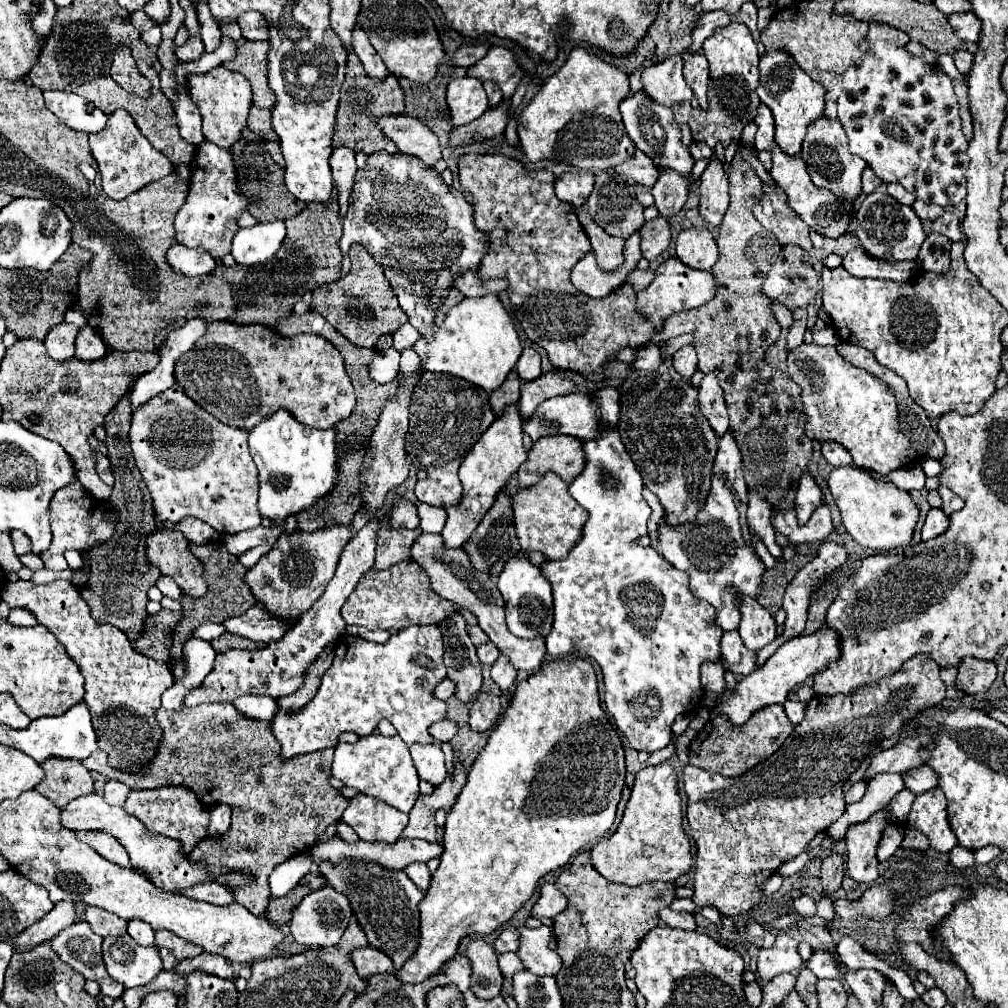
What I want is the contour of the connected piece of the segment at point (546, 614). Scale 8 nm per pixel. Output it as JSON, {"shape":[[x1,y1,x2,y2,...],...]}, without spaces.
{"shape":[[516,551,508,557,500,577,498,589,506,601,506,623,508,629,524,639,546,637,552,629,552,587,540,573,540,567,532,565,524,551]]}

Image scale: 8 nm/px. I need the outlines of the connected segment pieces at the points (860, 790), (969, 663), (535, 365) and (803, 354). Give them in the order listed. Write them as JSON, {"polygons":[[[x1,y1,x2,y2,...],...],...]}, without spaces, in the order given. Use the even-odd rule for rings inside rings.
{"polygons":[[[863,780,855,783,850,790,844,795,844,801,846,803,854,803,854,801,860,801,862,799,862,795,864,795,866,790,866,782]],[[966,657,958,665,956,687,964,693,984,693,996,679,994,661]],[[526,347,522,351,522,357,516,363,516,371,522,381,532,381,540,377,540,353,532,347]],[[800,345,788,353,788,375,802,387,810,439,842,443,858,467,870,467,878,473,890,473,916,459,910,441,898,429,898,409,890,389,864,369,838,357,834,347]]]}

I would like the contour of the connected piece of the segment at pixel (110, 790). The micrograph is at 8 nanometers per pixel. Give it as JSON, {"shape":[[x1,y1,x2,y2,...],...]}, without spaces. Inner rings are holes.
{"shape":[[108,781,104,787,104,799,108,805,124,805,128,793,130,793,130,787,120,781]]}

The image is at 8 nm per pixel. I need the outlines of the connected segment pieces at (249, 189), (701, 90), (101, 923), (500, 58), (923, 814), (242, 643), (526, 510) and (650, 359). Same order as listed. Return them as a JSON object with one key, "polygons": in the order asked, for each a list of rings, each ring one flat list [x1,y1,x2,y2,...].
{"polygons":[[[248,127,242,131,242,137,240,141,236,141,230,151,234,153,234,159,238,163,238,187,240,187,240,193,246,193,254,199,258,199,258,207,252,211,252,215,258,219,258,221,274,221,274,219,290,219,290,217,296,217,298,213,302,213,306,209,306,203,304,201,298,201,296,197,292,197,288,191,286,191,286,185,284,185,284,169,278,167,268,151,264,149,264,141,254,135]],[[684,51,684,77,690,83,694,95,698,97,698,103,702,109,706,109,706,85,708,85,708,59,696,51]],[[94,905,86,907,84,919,92,927,92,931,96,935,100,935,100,937,106,937,106,935,124,935,126,933,126,925,128,925,128,921,122,921,122,917,118,917,114,913,106,913,104,909,98,909]],[[492,47,484,59,468,69,468,75,480,81,494,81,502,89,504,97,512,97,522,79,522,69,510,49]],[[938,787,926,791,924,795,916,795,906,823,920,829,930,839,930,847,940,853,950,851,958,843,948,825,944,793]],[[222,633,218,639,212,641,212,647,216,653,226,653,230,649,262,649,264,645,238,637,238,635,232,635,232,633]],[[552,471,546,473,538,485,522,489,514,495,514,525,524,551,540,551,548,559,562,559,582,539,582,529,586,521,586,509,582,509,572,499,568,483]],[[646,345,646,347,638,349,634,367,636,367,636,369,644,369,644,371,656,371,656,369,660,367,660,363,662,363,660,347,656,347,656,345]]]}

